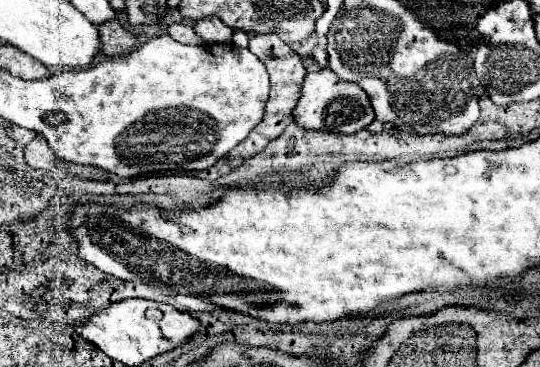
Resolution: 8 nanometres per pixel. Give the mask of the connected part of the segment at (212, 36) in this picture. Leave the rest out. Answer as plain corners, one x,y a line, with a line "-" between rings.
208,16
208,18
198,20
196,26
194,26
194,30
208,44
232,44
234,30
230,26
226,26
216,16

